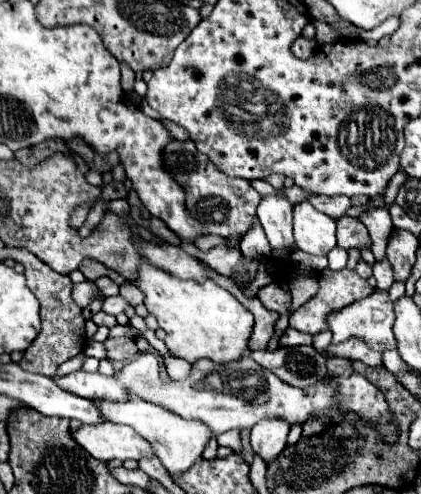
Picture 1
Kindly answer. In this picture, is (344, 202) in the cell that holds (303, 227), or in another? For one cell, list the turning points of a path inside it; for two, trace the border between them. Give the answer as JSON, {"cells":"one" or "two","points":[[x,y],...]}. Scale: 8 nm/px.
{"cells":"two","points":[[305,202],[315,207],[320,213],[324,213],[329,218],[336,220]]}

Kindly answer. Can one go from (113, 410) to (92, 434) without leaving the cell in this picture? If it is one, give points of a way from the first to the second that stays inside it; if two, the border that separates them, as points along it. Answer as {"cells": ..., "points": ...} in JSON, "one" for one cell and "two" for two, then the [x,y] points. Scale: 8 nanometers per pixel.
{"cells":"two","points":[[105,422],[127,425],[128,427],[134,429],[134,431],[137,433],[137,436],[143,437],[151,445],[151,448],[155,450],[155,456]]}

